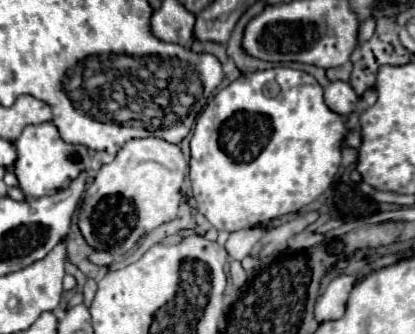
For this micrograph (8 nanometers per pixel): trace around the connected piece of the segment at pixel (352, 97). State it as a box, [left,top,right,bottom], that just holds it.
[324,81,358,117]

